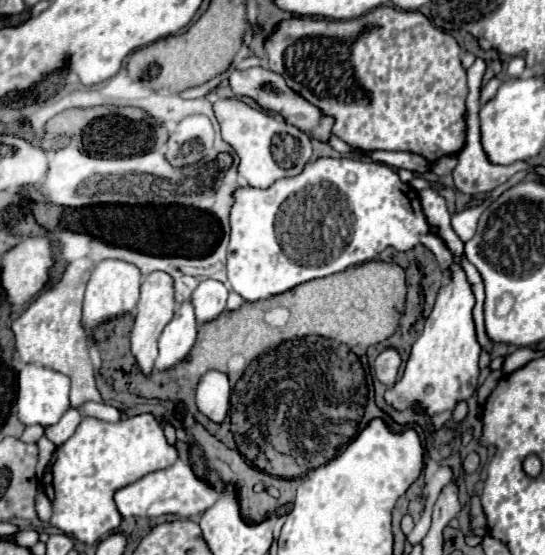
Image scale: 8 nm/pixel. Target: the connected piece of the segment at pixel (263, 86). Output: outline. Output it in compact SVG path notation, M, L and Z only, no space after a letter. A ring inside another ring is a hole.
M250 67L246 71L234 71L230 75L230 87L234 91L234 95L238 97L250 97L254 99L264 111L272 111L284 117L284 121L288 125L294 125L298 129L302 129L304 133L312 135L314 139L328 143L332 137L332 127L334 127L334 119L326 117L316 105L310 105L310 101L306 101L300 93L294 93L286 81L282 81L282 77L278 77L278 73L266 69L266 67Z

